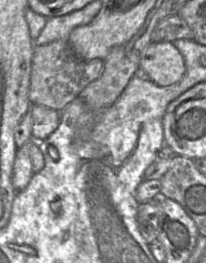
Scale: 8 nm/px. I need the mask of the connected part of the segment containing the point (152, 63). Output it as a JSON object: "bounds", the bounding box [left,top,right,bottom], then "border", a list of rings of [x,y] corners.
{"bounds":[140,42,186,86],"border":[[[151,42],[142,52],[140,73],[158,86],[170,86],[179,82],[186,65],[180,51],[172,42]]]}

